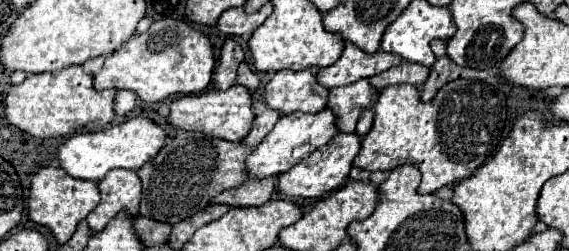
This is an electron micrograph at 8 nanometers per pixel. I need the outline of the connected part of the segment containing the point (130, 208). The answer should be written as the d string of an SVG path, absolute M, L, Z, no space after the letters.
M110 171L100 183L100 203L86 217L88 227L98 233L108 221L112 221L120 211L126 211L130 217L138 215L140 203L140 179L136 171Z

